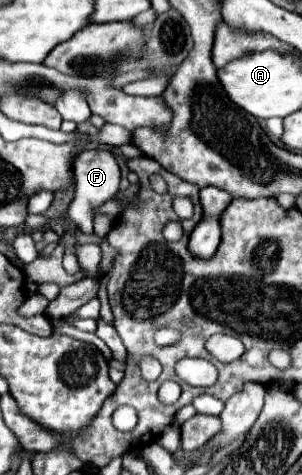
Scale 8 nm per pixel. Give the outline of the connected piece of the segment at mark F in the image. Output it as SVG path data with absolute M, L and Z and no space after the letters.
M87 148L87 150L81 150L73 160L73 178L75 178L75 198L69 206L69 220L83 234L91 234L93 232L95 210L119 192L119 180L121 180L119 164L109 150Z

